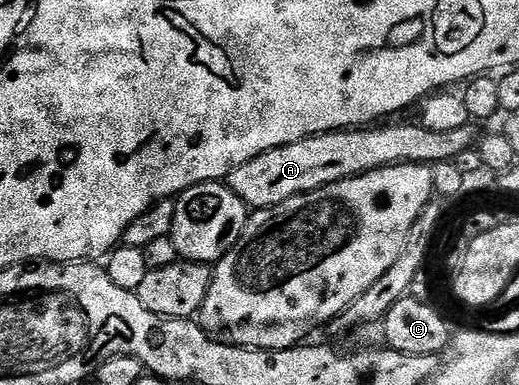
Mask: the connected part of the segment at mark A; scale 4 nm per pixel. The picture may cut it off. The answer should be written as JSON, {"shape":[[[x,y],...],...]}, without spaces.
{"shape":[[[472,122],[460,126],[458,130],[429,130],[422,123],[415,124],[391,124],[388,128],[383,126],[371,126],[366,130],[340,130],[338,132],[323,132],[319,136],[310,136],[301,142],[293,142],[289,146],[277,146],[273,150],[265,150],[257,154],[257,158],[249,158],[249,162],[241,162],[237,170],[227,175],[225,181],[227,187],[241,198],[241,202],[247,204],[248,209],[258,210],[261,208],[272,208],[297,194],[312,192],[318,188],[329,186],[333,182],[341,182],[350,176],[360,176],[366,172],[372,172],[378,168],[388,168],[390,164],[426,164],[434,166],[454,160],[457,154],[476,147],[481,139],[480,125]]]}

